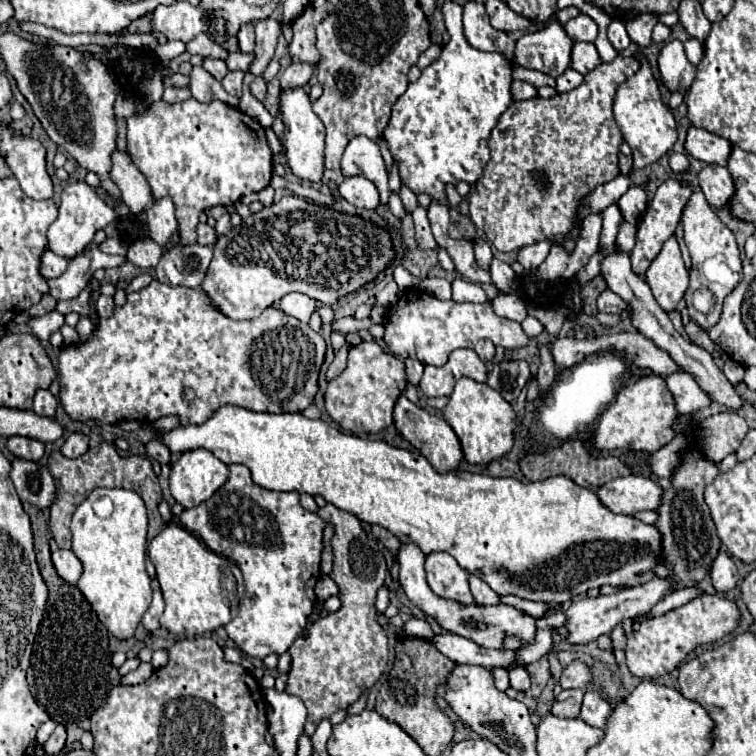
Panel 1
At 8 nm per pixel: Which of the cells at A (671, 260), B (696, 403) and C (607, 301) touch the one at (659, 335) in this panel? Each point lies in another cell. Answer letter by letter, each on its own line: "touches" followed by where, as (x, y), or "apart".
A: touches (653, 295)
B: touches (699, 385)
C: touches (619, 296)

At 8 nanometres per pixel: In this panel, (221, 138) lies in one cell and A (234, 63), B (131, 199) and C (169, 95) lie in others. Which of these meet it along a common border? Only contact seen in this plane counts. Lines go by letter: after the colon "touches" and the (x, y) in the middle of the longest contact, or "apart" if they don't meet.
A: apart
B: touches (142, 175)
C: touches (176, 100)

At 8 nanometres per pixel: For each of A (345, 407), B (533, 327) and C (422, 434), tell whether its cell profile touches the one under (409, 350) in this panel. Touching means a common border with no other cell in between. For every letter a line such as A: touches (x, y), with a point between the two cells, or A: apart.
A: touches (396, 355)
B: touches (524, 330)
C: apart

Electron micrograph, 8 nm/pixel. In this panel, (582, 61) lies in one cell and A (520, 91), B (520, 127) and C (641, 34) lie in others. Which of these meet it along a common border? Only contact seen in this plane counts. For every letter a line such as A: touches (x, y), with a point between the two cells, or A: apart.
A: apart
B: touches (592, 69)
C: apart

